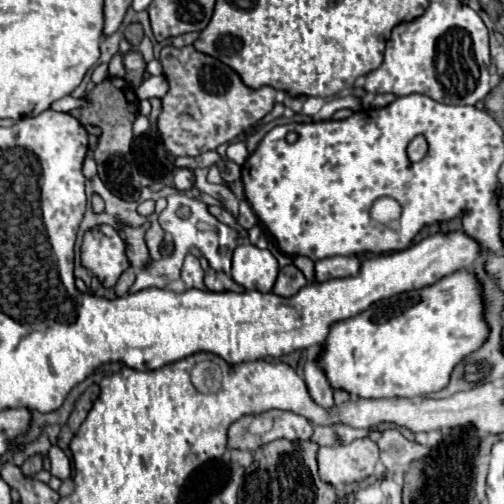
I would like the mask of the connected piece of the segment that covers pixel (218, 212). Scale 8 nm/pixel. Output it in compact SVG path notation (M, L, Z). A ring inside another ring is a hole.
M211 205L208 206L209 212L214 215L220 222L227 224L228 226L237 230L242 237L247 236L247 231L243 229L235 219L235 217L221 206Z

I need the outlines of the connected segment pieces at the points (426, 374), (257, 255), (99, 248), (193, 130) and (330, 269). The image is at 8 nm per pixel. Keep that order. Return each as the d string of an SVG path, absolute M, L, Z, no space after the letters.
M456 270L426 288L386 298L378 304L372 304L358 316L336 322L324 342L324 350L318 356L320 368L324 368L332 388L344 388L352 396L360 398L416 398L438 392L448 386L454 366L488 340L490 326L484 318L484 310L482 286L478 278L470 270Z
M250 242L240 244L232 256L232 280L246 290L270 292L278 276L278 262L270 250L260 250Z
M96 226L86 230L80 248L80 264L90 268L104 288L112 288L120 274L130 266L120 232L112 226Z
M192 46L162 48L160 64L170 88L162 98L158 132L166 150L174 156L198 156L216 150L260 122L274 106L276 90L272 86L248 88L230 66L208 54L196 52Z
M332 256L316 262L316 282L324 282L330 278L356 276L360 272L358 256Z

